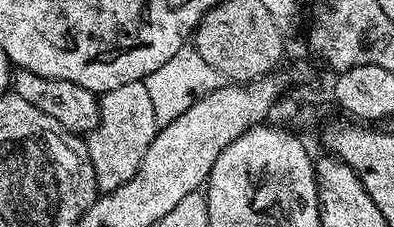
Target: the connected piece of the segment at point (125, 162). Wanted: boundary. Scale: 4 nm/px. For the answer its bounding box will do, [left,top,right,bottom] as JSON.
[85,81,156,192]

